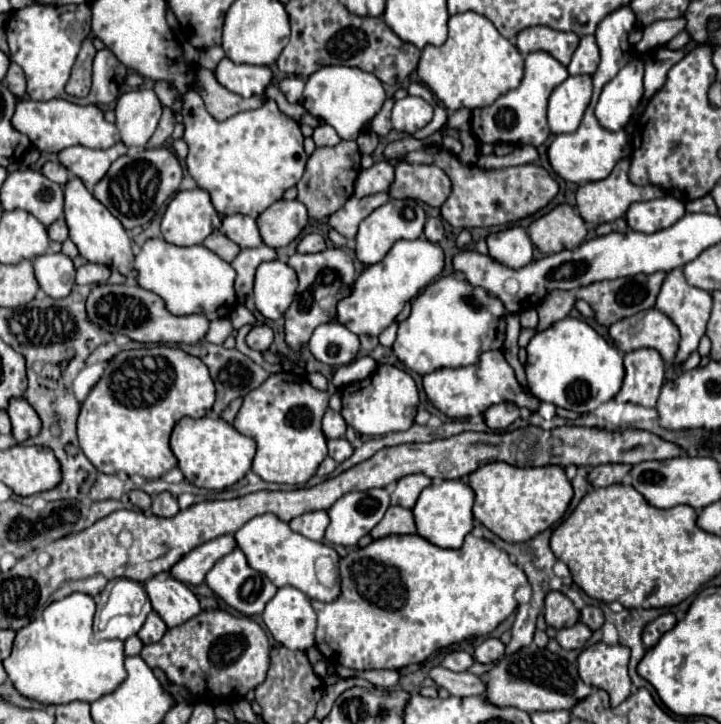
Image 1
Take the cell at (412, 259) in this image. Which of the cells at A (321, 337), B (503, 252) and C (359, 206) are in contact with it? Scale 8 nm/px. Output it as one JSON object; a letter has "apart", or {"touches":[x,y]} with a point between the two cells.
{"A":{"touches":[347,328]},"B":"apart","C":"apart"}

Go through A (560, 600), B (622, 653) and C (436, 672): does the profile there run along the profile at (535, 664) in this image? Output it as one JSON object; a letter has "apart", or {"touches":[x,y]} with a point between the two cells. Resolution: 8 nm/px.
{"A":"apart","B":{"touches":[581,678]},"C":{"touches":[484,684]}}

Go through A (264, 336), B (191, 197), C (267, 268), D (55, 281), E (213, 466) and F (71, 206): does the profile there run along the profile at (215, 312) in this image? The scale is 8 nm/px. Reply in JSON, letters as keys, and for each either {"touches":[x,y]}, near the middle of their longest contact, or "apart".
{"A":"apart","B":{"touches":[178,245]},"C":"apart","D":"apart","E":"apart","F":{"touches":[133,264]}}

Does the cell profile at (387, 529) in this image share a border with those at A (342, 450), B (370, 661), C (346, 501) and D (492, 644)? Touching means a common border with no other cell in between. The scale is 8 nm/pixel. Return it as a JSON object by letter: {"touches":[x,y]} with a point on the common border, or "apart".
{"A":"apart","B":{"touches":[395,534]},"C":{"touches":[381,519]},"D":"apart"}

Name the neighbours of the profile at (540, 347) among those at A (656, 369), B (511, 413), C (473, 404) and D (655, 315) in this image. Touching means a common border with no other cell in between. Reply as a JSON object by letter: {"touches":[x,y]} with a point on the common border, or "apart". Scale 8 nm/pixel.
{"A":{"touches":[623,378]},"B":"apart","C":{"touches":[534,397]},"D":{"touches":[617,349]}}

